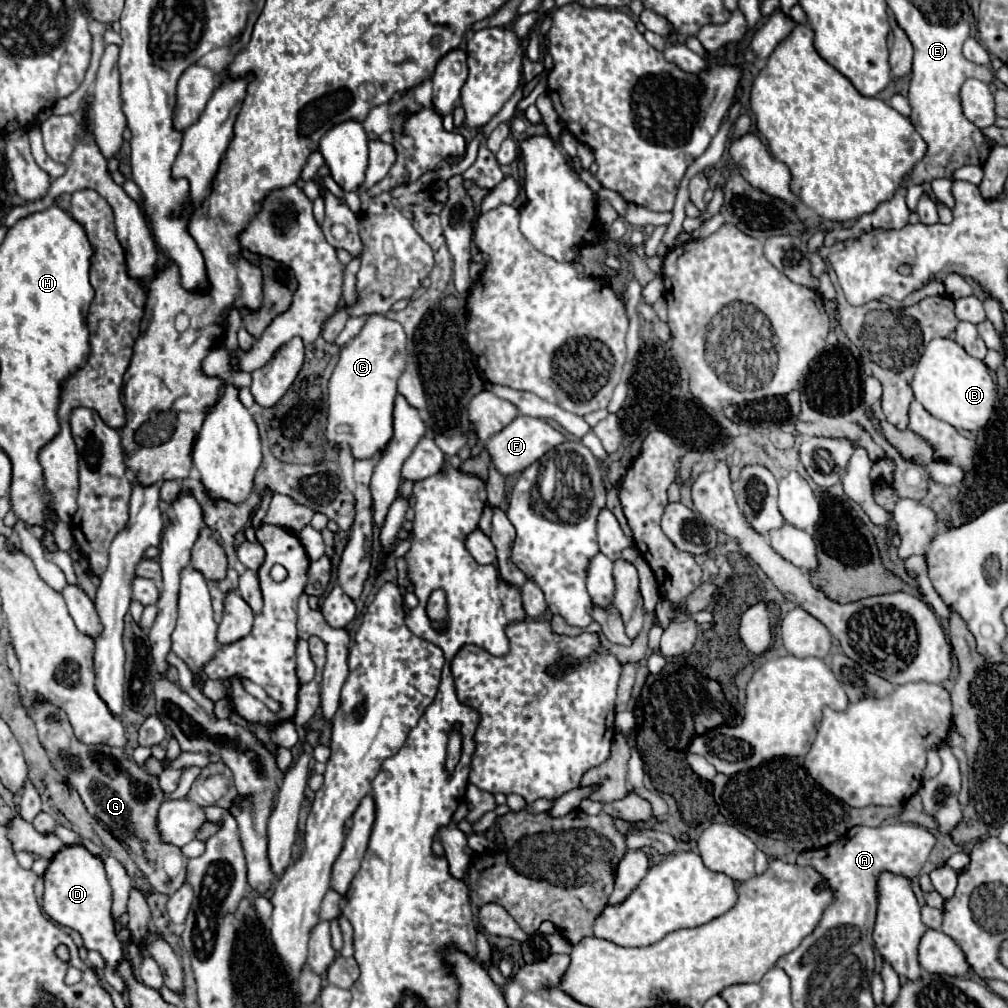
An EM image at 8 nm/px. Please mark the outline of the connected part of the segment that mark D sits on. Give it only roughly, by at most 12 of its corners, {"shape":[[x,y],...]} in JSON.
{"shape":[[65,846],[45,872],[43,910],[81,934],[125,990],[103,862]]}

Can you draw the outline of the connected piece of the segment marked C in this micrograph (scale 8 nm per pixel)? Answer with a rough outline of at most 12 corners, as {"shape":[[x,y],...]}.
{"shape":[[369,316],[329,380],[325,438],[355,458],[393,436],[403,326]]}

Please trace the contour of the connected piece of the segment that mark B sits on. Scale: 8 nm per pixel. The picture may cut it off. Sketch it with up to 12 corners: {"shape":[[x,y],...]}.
{"shape":[[935,338],[911,388],[931,416],[983,428],[997,392],[989,370]]}

